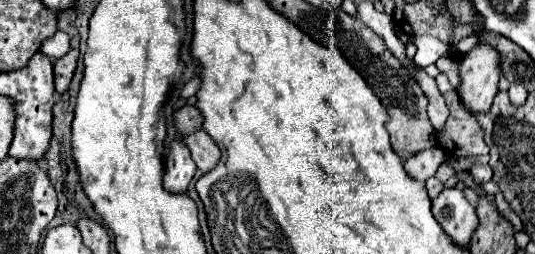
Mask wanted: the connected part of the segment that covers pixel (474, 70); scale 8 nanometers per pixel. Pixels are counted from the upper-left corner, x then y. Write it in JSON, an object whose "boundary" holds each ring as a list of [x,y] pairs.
{"boundary":[[[475,47],[463,55],[461,67],[461,85],[457,87],[463,105],[477,113],[485,113],[491,107],[495,93],[499,91],[499,55],[491,47]]]}

